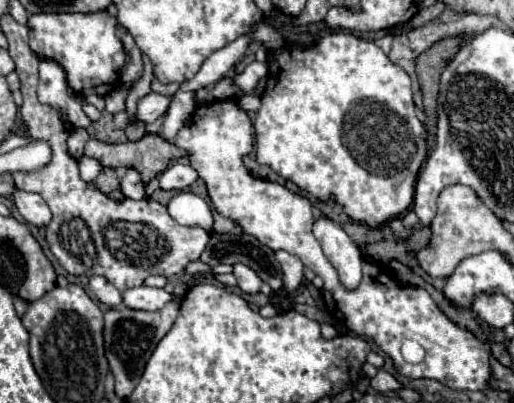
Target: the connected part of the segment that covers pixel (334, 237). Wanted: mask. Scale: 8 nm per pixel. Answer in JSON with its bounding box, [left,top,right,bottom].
[314,216,362,288]

